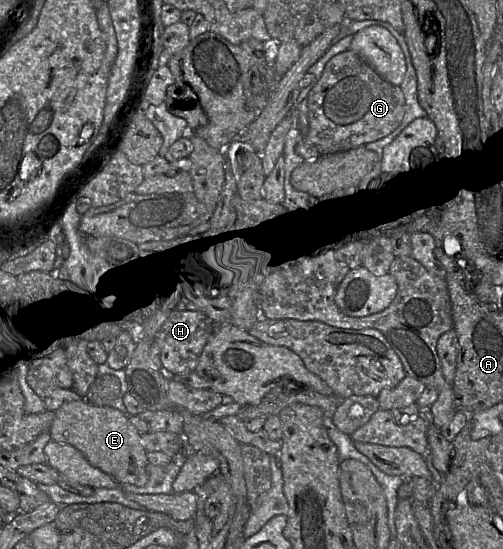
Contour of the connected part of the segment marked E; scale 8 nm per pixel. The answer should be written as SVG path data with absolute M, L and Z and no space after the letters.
M85 399L64 402L55 411L50 427L52 441L72 445L88 462L111 476L120 485L144 486L149 479L147 451L141 444L141 434L119 410L95 406Z

